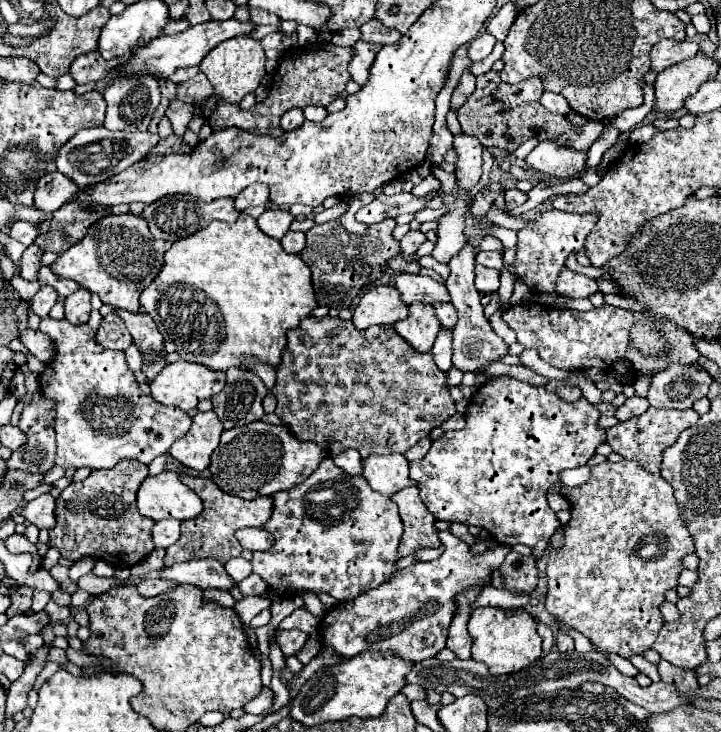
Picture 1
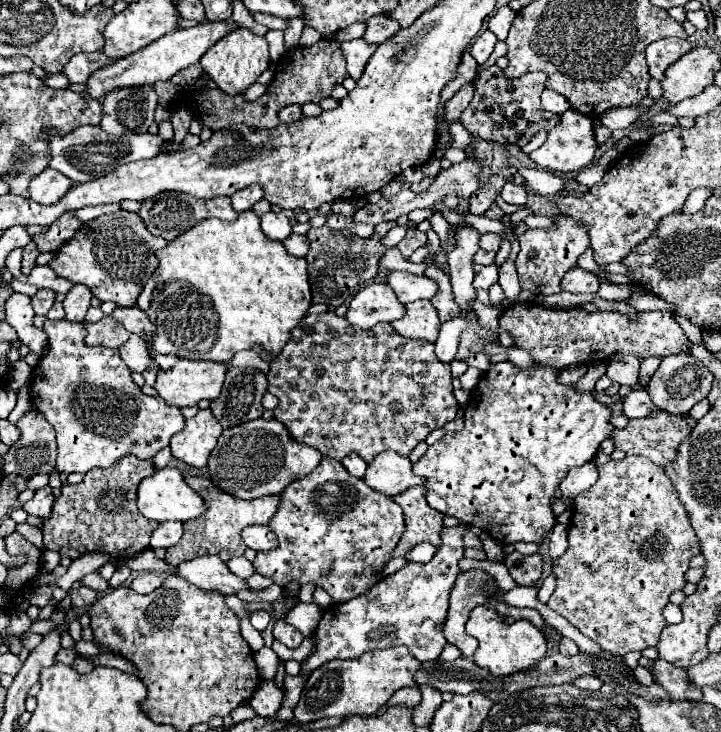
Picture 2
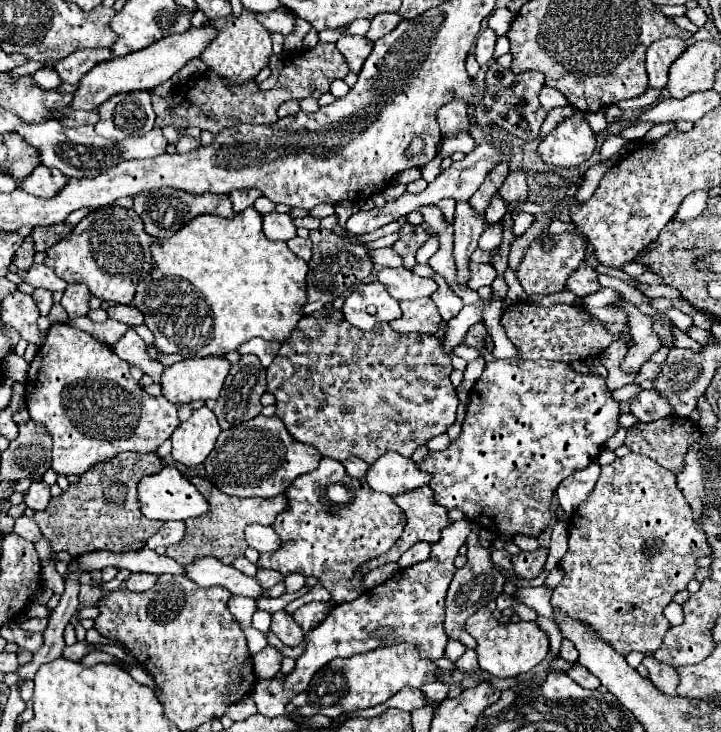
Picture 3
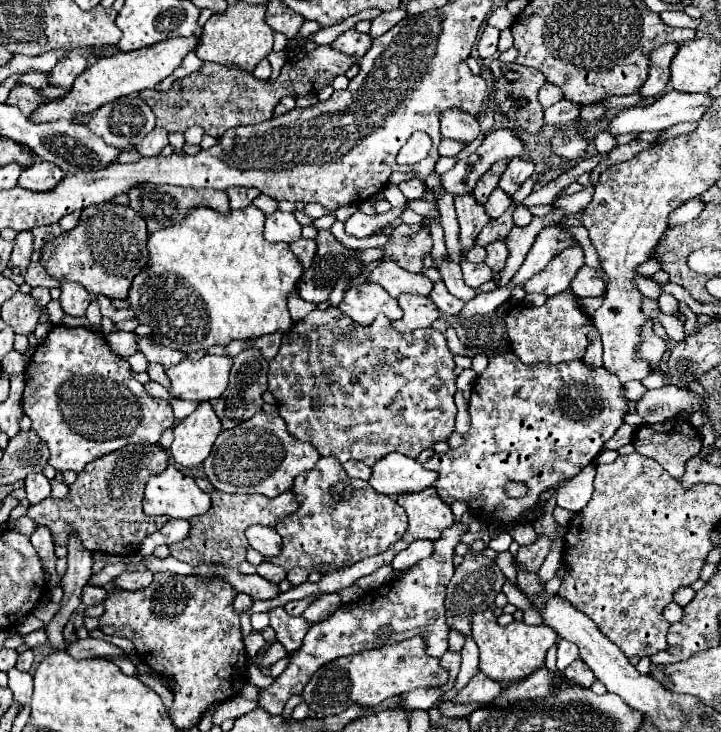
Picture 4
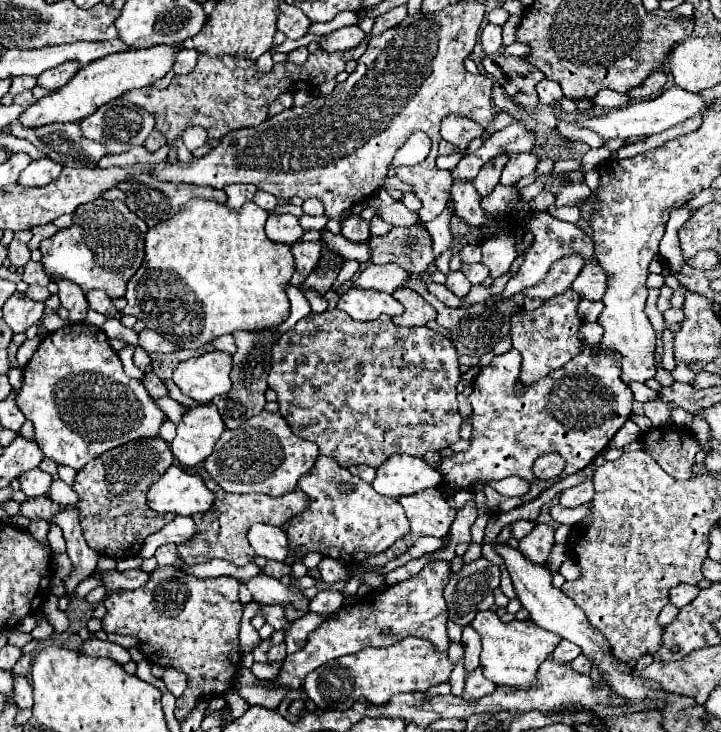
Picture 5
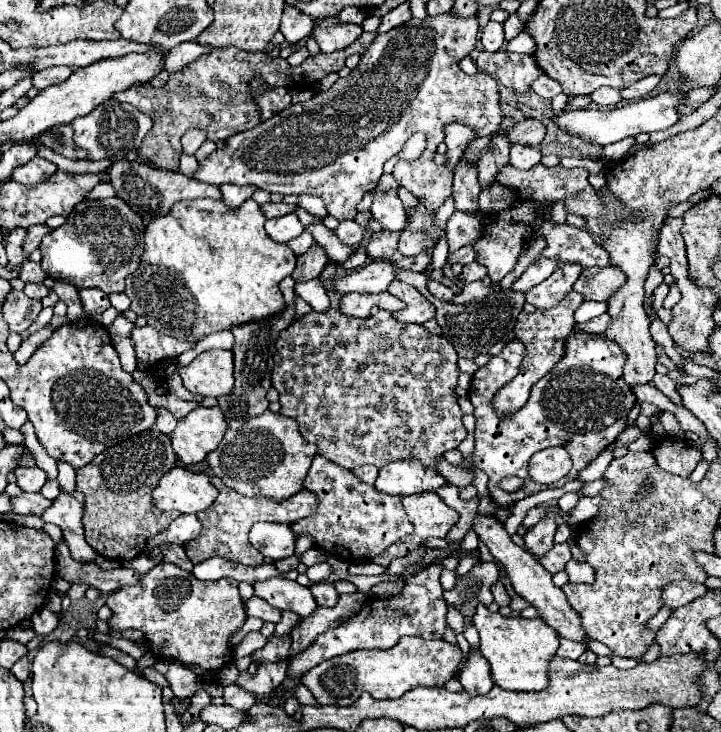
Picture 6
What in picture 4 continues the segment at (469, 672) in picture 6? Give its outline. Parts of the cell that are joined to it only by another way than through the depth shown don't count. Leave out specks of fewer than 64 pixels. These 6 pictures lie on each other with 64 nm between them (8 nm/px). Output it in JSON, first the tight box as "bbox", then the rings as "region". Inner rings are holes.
{"bbox":[454,678,502,704],"region":[[[472,678],[454,698],[456,704],[490,704],[502,692],[502,686],[490,678]]]}

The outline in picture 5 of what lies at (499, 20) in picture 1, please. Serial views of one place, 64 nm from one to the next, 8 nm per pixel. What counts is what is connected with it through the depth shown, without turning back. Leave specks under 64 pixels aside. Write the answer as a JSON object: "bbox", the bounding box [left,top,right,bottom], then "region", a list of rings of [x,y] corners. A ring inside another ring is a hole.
{"bbox":[488,6,510,26],"region":[[[496,6],[496,8],[488,14],[488,20],[490,20],[492,24],[496,24],[496,26],[504,26],[504,24],[508,22],[508,18],[510,18],[510,14],[508,14],[504,8],[500,8],[500,6]]]}

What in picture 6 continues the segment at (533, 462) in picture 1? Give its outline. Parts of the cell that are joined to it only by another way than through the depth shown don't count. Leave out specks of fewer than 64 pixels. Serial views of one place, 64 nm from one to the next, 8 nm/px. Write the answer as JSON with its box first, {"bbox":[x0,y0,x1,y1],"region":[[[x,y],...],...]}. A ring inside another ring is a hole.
{"bbox":[462,332,636,508],"region":[[[574,332],[568,338],[564,360],[556,364],[546,380],[540,380],[540,384],[532,388],[532,396],[528,398],[526,406],[510,416],[498,416],[492,406],[492,398],[518,374],[522,352],[524,346],[518,340],[506,344],[498,356],[490,358],[486,366],[478,368],[468,392],[476,416],[476,442],[474,452],[462,464],[464,470],[470,470],[470,466],[474,466],[488,474],[488,492],[494,504],[500,508],[510,508],[514,502],[526,496],[532,496],[546,488],[560,488],[566,481],[574,480],[582,468],[586,468],[604,448],[608,448],[618,438],[618,434],[624,432],[628,412],[636,402],[632,388],[622,378],[624,352],[620,352],[620,348],[612,344],[612,340],[602,340],[602,336]],[[562,444],[568,444],[572,470],[562,480],[550,486],[536,484],[528,476],[528,462],[532,454]],[[506,476],[520,476],[526,486],[514,494],[508,494],[498,488],[498,482]]]}

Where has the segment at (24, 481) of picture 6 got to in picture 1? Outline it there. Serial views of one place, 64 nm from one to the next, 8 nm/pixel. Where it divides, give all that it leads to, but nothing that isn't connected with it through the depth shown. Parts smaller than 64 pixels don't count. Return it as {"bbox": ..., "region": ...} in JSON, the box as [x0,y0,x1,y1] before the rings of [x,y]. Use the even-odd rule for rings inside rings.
{"bbox":[20,494,56,530],"region":[[[42,494],[36,500],[24,504],[22,512],[20,512],[26,522],[34,524],[38,530],[52,530],[56,526],[56,518],[54,518],[54,498],[50,494]]]}

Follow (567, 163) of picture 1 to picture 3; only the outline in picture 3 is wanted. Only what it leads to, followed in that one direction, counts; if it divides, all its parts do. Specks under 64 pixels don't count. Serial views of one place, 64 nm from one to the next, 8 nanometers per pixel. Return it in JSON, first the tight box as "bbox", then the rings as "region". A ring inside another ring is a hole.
{"bbox":[536,112,596,168],"region":[[[582,112],[558,122],[558,126],[542,140],[536,154],[544,164],[556,168],[574,168],[586,162],[596,150],[596,136]]]}

